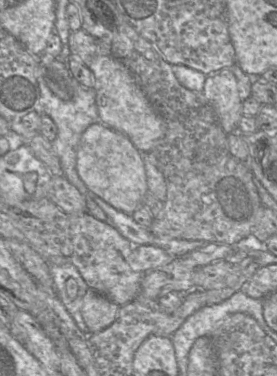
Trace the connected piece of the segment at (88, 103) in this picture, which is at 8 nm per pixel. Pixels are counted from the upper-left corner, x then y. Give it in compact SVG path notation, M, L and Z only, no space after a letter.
M38 56L39 60L39 80L38 80L38 86L40 91L40 104L42 106L43 114L48 115L52 118L54 123L57 126L57 136L54 141L52 141L53 149L56 153L56 155L59 158L61 168L63 170L64 176L67 178L67 180L74 185L78 191L85 196L86 199L86 207L87 212L89 212L93 217L100 221L108 222L108 217L105 214L105 212L101 209L100 206L98 206L93 200L92 200L92 193L88 190L87 186L84 184L84 182L81 180L77 173L76 169L76 158L77 158L77 149L78 145L81 139L81 136L83 132L92 124L100 123L100 118L98 115L97 105L96 105L96 92L94 88L88 88L85 86L82 86L81 84L77 84L77 89L75 92L75 96L69 100L69 101L63 101L59 97L57 97L46 85L44 79L42 78L42 69L40 67L40 58L41 56Z

